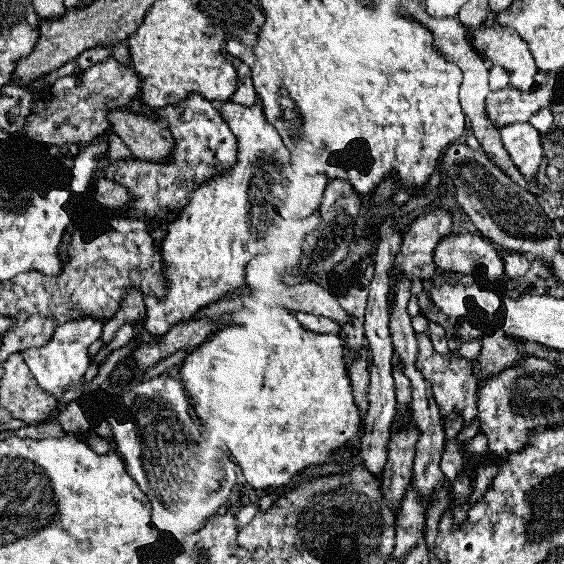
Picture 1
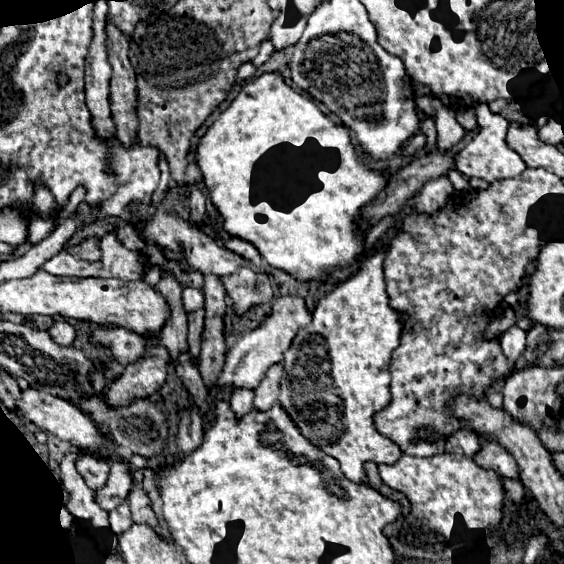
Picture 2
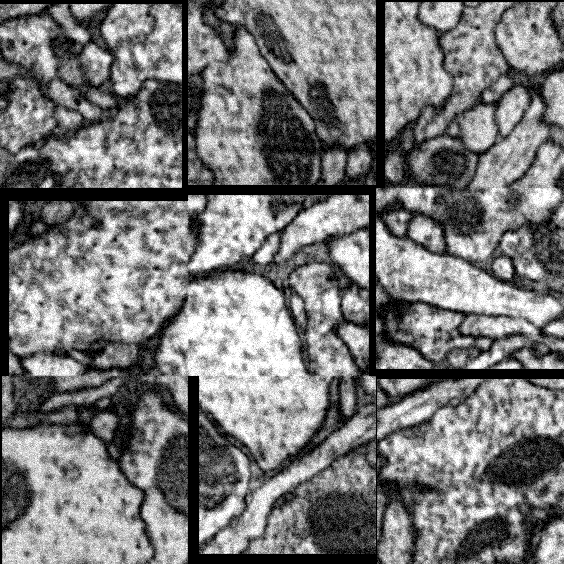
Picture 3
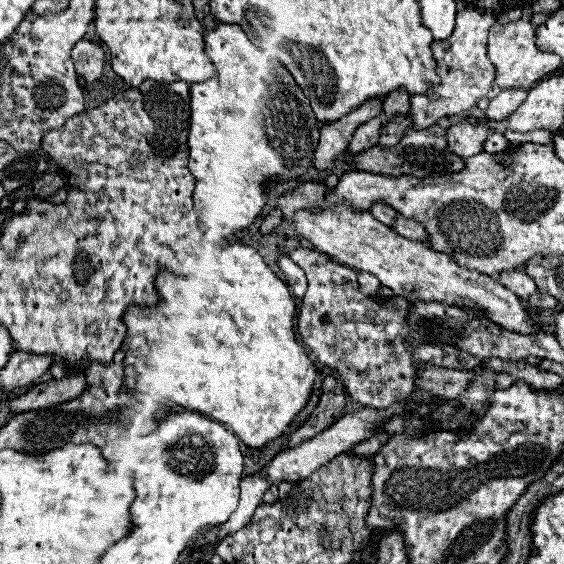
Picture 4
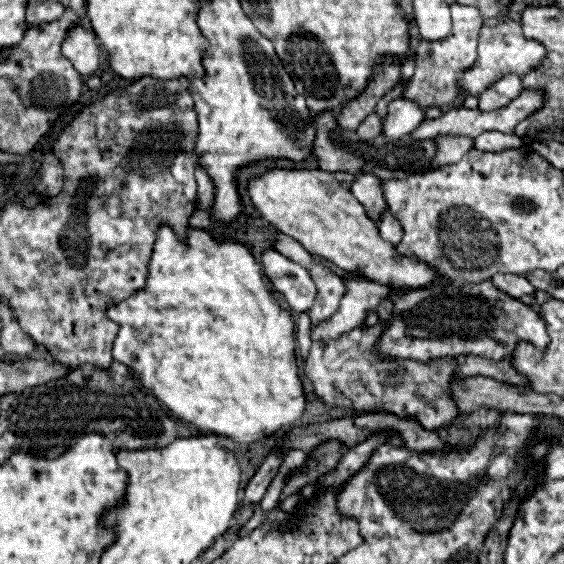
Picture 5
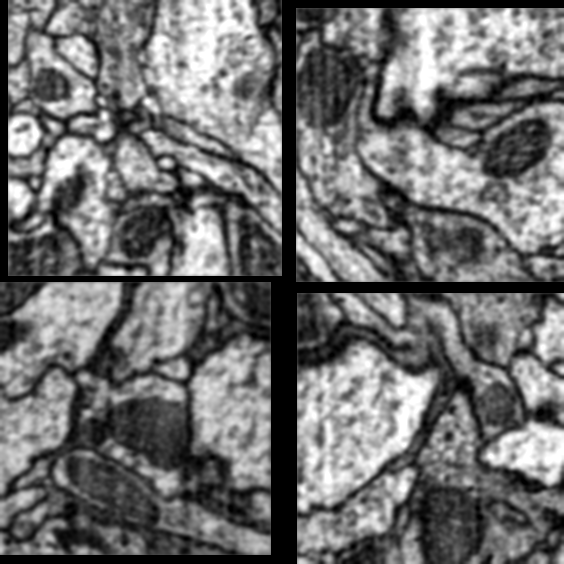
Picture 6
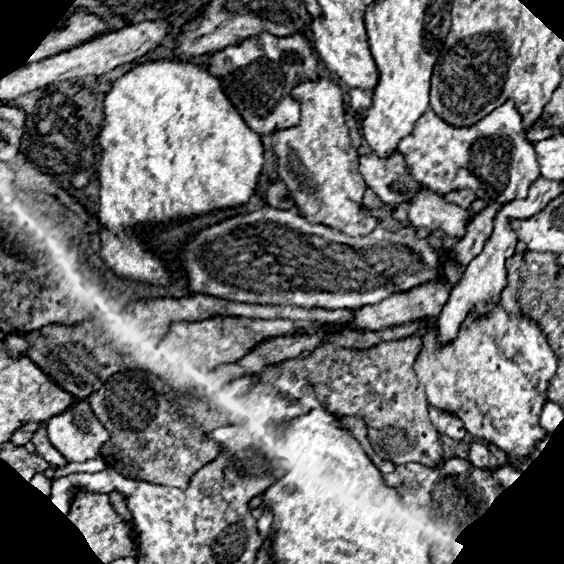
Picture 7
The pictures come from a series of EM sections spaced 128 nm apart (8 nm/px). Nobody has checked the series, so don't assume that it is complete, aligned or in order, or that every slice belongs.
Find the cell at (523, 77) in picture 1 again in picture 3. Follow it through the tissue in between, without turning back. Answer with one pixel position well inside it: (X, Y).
(510, 158)

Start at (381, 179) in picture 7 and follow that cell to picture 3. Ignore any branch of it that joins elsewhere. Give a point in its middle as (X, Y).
(443, 161)

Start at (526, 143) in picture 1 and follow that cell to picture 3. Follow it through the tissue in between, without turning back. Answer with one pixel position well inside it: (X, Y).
(510, 109)

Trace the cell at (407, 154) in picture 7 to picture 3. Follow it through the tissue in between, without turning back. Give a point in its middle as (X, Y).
(394, 170)

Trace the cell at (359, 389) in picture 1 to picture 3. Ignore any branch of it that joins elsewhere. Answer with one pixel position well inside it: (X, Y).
(341, 515)

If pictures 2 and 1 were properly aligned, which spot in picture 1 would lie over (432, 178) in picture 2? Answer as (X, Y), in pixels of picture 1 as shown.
(112, 358)

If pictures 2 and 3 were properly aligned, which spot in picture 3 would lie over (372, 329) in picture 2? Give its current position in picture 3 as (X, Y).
(203, 228)

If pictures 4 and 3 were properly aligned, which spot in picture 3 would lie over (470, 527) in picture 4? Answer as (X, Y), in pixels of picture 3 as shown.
(465, 538)

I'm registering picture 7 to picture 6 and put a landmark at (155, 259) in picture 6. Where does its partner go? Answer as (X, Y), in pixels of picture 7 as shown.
(379, 185)

